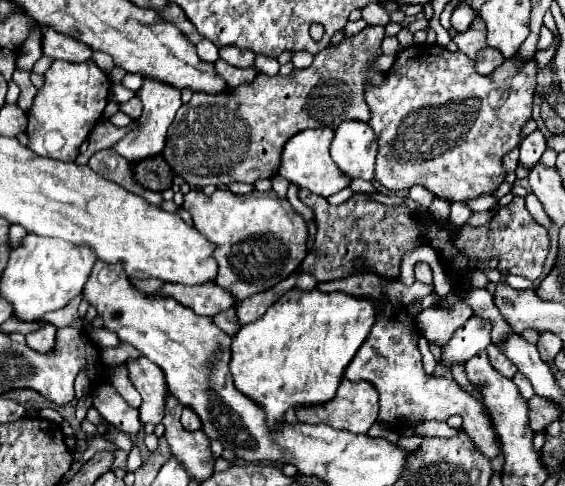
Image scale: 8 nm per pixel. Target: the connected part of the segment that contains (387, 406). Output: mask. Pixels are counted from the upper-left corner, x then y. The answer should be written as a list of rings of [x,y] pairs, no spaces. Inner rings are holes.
[[[369,298],[375,306],[377,320],[365,340],[365,344],[357,350],[355,360],[349,364],[345,376],[349,380],[369,380],[379,392],[379,422],[387,424],[415,424],[425,420],[447,420],[453,414],[463,418],[463,428],[467,436],[475,442],[475,446],[487,456],[497,456],[497,440],[491,428],[489,418],[485,416],[481,404],[467,394],[455,380],[443,376],[429,376],[421,364],[421,352],[417,350],[417,326],[407,316],[407,310],[399,310],[393,304],[377,304],[377,300]]]

